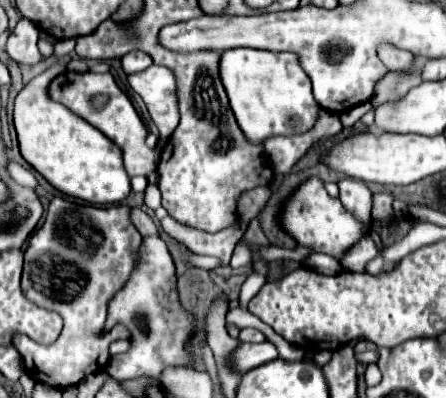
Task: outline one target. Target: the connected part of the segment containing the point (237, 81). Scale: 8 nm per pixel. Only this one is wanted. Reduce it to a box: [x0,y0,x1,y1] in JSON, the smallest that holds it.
[219,48,321,144]

